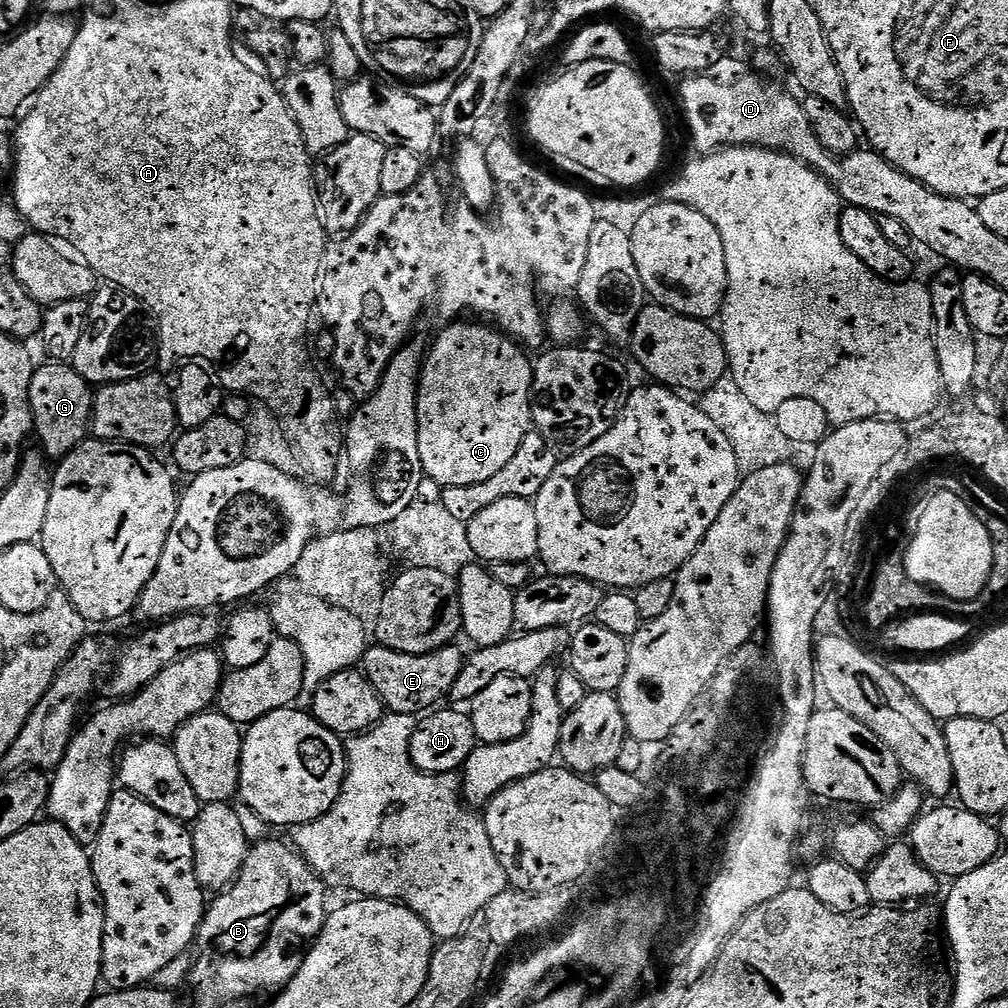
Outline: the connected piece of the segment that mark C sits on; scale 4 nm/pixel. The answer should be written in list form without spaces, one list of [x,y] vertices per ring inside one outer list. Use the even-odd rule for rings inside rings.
[[[452,322],[448,329],[441,334],[436,340],[436,345],[430,348],[427,353],[426,359],[422,365],[422,371],[420,374],[420,386],[416,393],[416,417],[418,418],[418,454],[422,458],[422,466],[424,467],[424,475],[429,481],[433,480],[434,483],[440,484],[441,489],[445,488],[465,488],[466,486],[474,486],[475,484],[481,484],[486,482],[490,478],[494,478],[494,474],[498,474],[498,470],[502,470],[502,466],[506,466],[506,462],[510,462],[510,458],[514,458],[514,454],[518,454],[518,446],[522,446],[522,442],[526,437],[528,437],[530,429],[533,427],[532,422],[532,373],[534,371],[533,361],[530,359],[528,361],[529,353],[525,351],[521,345],[513,342],[509,337],[501,334],[495,327],[487,326],[488,328],[483,328],[480,324],[456,324],[460,322]]]

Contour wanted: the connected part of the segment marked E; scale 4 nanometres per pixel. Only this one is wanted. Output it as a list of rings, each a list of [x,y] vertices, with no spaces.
[[[372,646],[365,651],[362,672],[380,695],[383,707],[389,713],[416,716],[425,710],[435,709],[441,703],[439,700],[451,693],[458,674],[464,669],[465,659],[465,653],[460,653],[456,646],[439,648],[426,656],[411,656]]]

